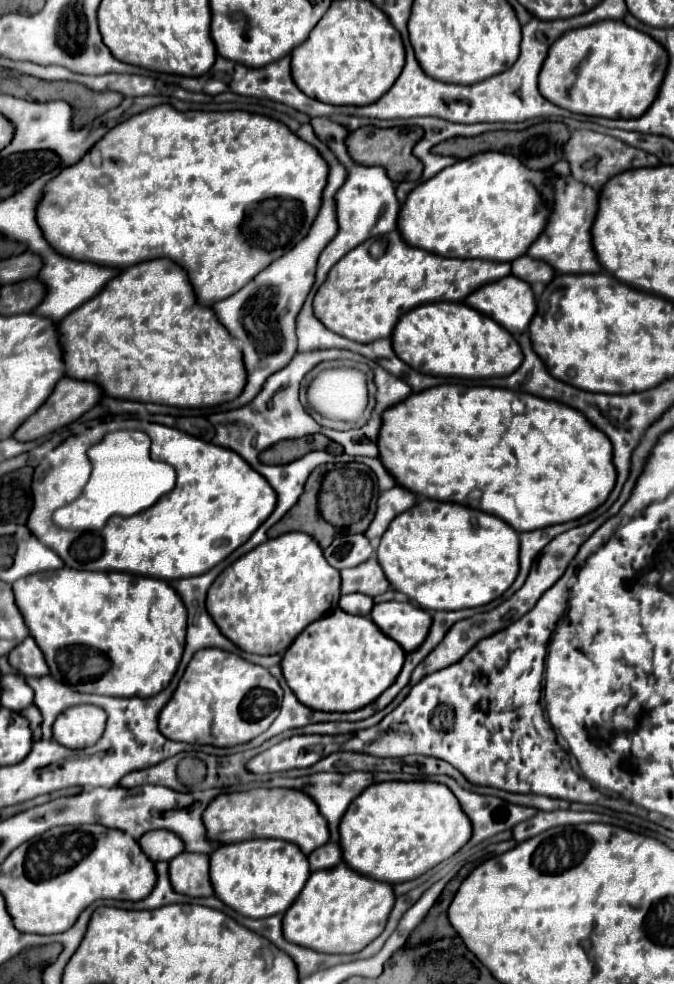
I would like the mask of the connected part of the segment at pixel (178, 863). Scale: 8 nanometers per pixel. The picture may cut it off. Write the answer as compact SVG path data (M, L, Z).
M182 852L170 860L170 884L178 894L190 898L212 896L212 884L208 876L208 856Z

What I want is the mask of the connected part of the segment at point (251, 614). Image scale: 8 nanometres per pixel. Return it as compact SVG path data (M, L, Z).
M288 532L272 538L248 554L230 564L210 586L206 596L206 610L212 614L214 624L226 638L230 638L240 650L272 656L284 652L294 638L314 620L322 618L340 600L340 574L334 570L320 550L320 546L304 532Z

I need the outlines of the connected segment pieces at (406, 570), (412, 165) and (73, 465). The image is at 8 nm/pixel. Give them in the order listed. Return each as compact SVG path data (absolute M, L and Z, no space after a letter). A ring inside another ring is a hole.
M422 500L420 504L416 504L412 510L406 510L404 514L398 514L388 530L384 532L382 540L380 540L380 546L378 546L378 562L390 582L390 586L402 594L406 594L412 602L416 602L420 608L424 610L462 610L462 608L476 608L476 606L484 606L496 598L500 598L514 582L516 574L518 574L518 532L502 522L500 518L496 516L490 516L486 512L480 512L480 510L470 510L468 506L460 506L460 504L452 504L452 502L438 502L438 500Z
M364 126L346 136L346 148L350 158L362 166L382 166L386 168L388 178L398 184L398 182L418 182L422 176L422 162L412 156L414 144L422 138L422 130L418 126L408 126L408 128L374 128L374 126Z
M112 420L112 422L102 422L94 428L88 428L86 432L78 436L70 436L64 440L60 446L52 450L50 463L48 466L36 466L34 476L32 476L32 510L28 516L28 530L34 532L34 536L50 546L68 568L74 570L104 570L104 572L130 572L138 576L148 576L148 578L160 578L160 580L174 580L174 578L190 578L194 574L204 574L206 570L214 568L218 562L222 562L226 556L230 556L238 546L242 546L256 530L258 526L272 514L276 506L276 494L256 470L248 466L238 454L234 454L228 448L204 442L200 438L194 438L182 430L168 428L162 424L150 424L142 420ZM114 430L142 430L150 436L152 440L152 458L166 462L174 466L176 470L176 486L170 494L162 496L150 510L144 510L142 514L130 516L130 518L114 518L106 522L102 530L94 532L74 532L74 530L64 530L58 528L52 522L54 510L60 506L72 502L78 498L80 490L86 486L92 471L91 463L87 457L87 450L94 446L104 434L114 432Z

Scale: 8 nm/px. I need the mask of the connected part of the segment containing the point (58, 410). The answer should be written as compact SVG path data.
M62 378L52 394L48 396L48 400L32 414L32 418L28 418L18 430L16 434L12 434L12 438L18 438L20 442L28 442L28 440L36 440L40 436L46 436L46 434L52 434L60 428L64 428L66 424L74 422L76 418L80 418L84 412L88 412L94 404L98 404L98 400L102 398L102 390L92 384L92 382L80 382L80 380L72 380L72 378Z

